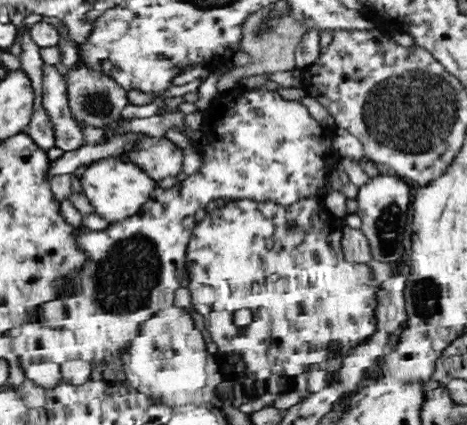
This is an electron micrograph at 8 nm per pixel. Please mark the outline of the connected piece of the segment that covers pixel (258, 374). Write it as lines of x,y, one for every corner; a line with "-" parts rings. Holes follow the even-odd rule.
317,195
289,207
275,205
272,202
258,203
250,200
228,202
223,207
216,208
207,213
204,219
195,225
185,259
186,271
189,273
188,287
191,291
191,304
198,313
204,315
204,319
206,319
205,329
209,331
212,339
214,339
214,343
218,345
218,351
220,351
218,361
222,365
221,373
225,379
230,379
234,382
239,381
245,395
262,396
266,392
264,381
268,381
270,377
287,378
300,375
306,367
315,368
319,363
330,361
336,353
340,353
340,355
347,358
354,350
357,350
357,347
368,344
367,341
370,338
377,336
379,332
377,311
380,305
379,291
381,290
381,284
376,281
373,277
373,271
366,264
349,262
345,259
340,243
341,228
342,224
340,220
328,211
324,201
321,201
-
242,305
250,305
250,307
258,305
258,321
254,321
246,329
238,329
234,325
234,311
242,309
-
330,343
335,345
333,351
330,351
328,348

